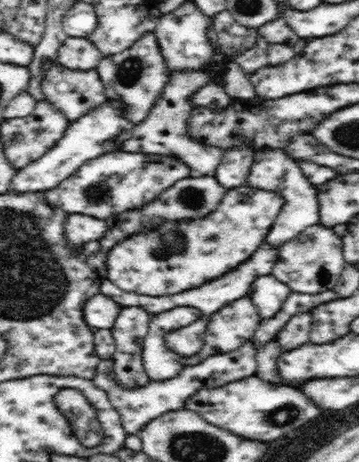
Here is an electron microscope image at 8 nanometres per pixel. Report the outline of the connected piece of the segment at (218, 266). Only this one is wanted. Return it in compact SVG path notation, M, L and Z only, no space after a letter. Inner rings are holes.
M253 187L231 189L225 193L215 211L203 219L159 223L147 233L133 235L117 243L107 253L107 277L123 291L133 291L139 295L173 295L199 287L249 259L249 255L263 243L263 237L267 237L283 205L285 199L273 191ZM177 245L183 245L185 249L185 267L171 263L179 261L171 259L175 257L171 253L177 251ZM163 263L169 263L169 267Z

